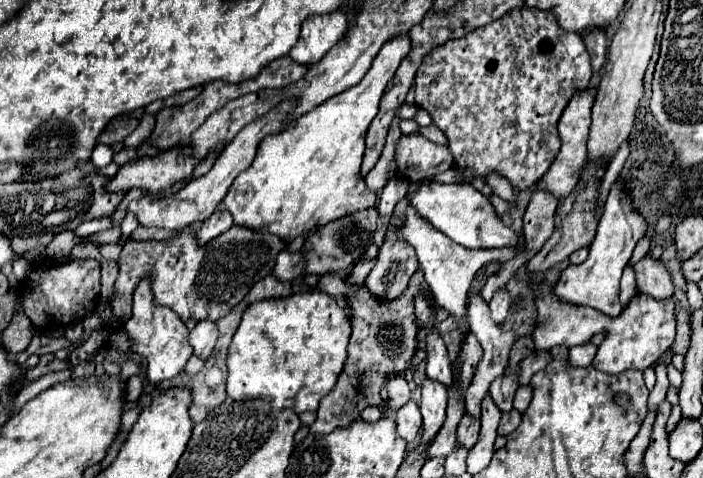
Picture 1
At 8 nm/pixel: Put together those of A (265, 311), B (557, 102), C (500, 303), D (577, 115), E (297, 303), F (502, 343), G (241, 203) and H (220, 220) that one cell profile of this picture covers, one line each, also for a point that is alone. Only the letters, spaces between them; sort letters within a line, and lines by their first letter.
A E
B
C
D
F
G
H

